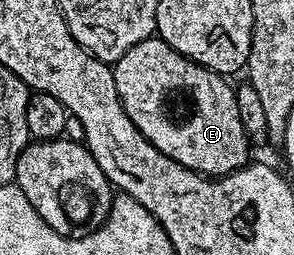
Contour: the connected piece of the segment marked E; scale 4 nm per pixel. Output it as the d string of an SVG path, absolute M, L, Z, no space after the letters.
M159 37L145 39L135 45L130 51L123 53L123 57L118 63L112 64L112 68L113 80L127 117L135 121L139 133L143 133L143 137L147 137L147 141L151 141L151 145L155 145L159 153L171 157L171 161L179 161L179 165L187 169L210 177L230 175L250 162L251 144L245 136L243 123L239 121L234 88L228 87L225 84L228 82L216 71L208 71L198 63L192 63Z

